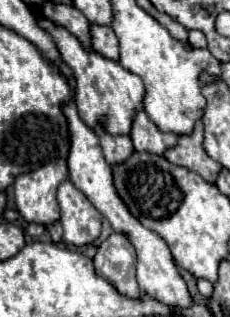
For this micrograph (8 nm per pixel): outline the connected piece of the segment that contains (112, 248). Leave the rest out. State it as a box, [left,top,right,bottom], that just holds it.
[94,234,142,300]

